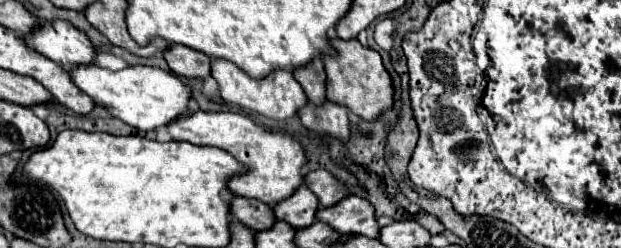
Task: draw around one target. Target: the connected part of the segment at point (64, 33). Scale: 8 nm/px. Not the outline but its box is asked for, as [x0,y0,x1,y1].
[24,21,96,67]

